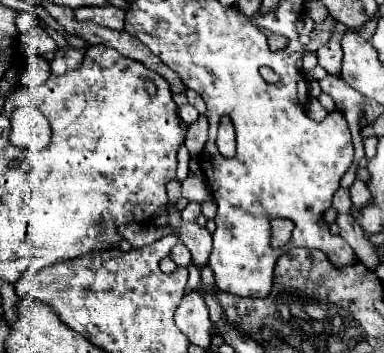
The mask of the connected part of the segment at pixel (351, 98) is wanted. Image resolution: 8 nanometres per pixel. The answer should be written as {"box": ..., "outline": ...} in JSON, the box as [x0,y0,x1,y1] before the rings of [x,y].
{"box":[318,75,366,188],"outline":[[[326,75],[326,77],[320,79],[318,83],[320,83],[320,89],[322,89],[324,93],[328,93],[328,95],[334,97],[336,107],[338,107],[340,111],[344,111],[344,117],[346,117],[346,121],[348,121],[354,146],[354,160],[351,167],[340,180],[340,187],[350,188],[356,179],[359,161],[365,156],[363,137],[361,128],[358,127],[358,119],[360,119],[360,113],[364,111],[364,101],[366,101],[366,99],[364,99],[364,95],[360,95],[358,91],[354,91],[348,83],[344,83],[344,79],[336,79],[336,77]]]}

